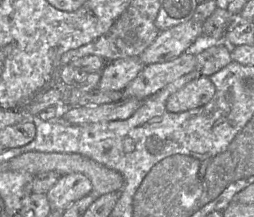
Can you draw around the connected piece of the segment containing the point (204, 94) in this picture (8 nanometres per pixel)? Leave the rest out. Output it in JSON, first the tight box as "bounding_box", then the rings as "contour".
{"bounding_box":[166,75,216,113],"contour":[[[201,75],[198,79],[171,94],[167,100],[166,108],[172,113],[195,109],[207,104],[213,98],[215,92],[216,87],[211,79]]]}

